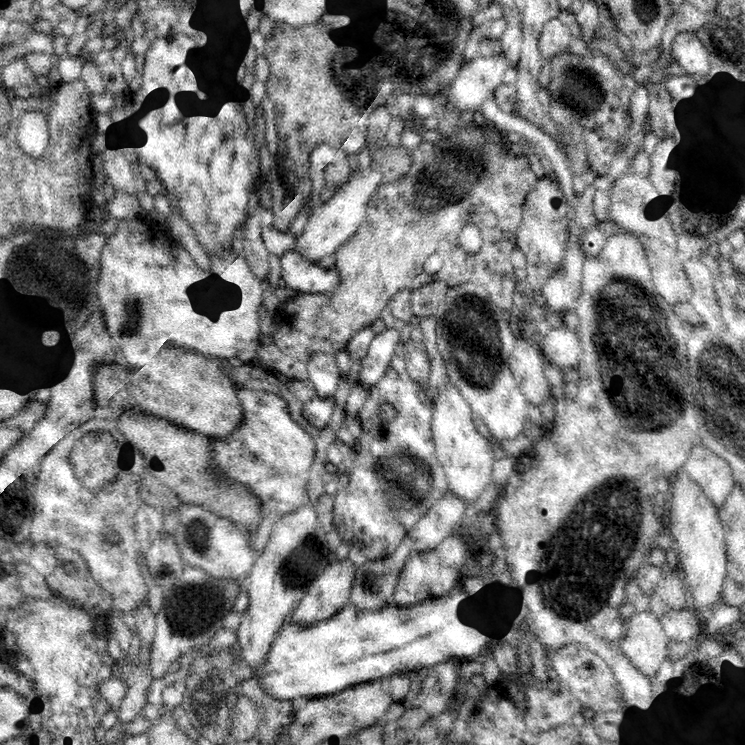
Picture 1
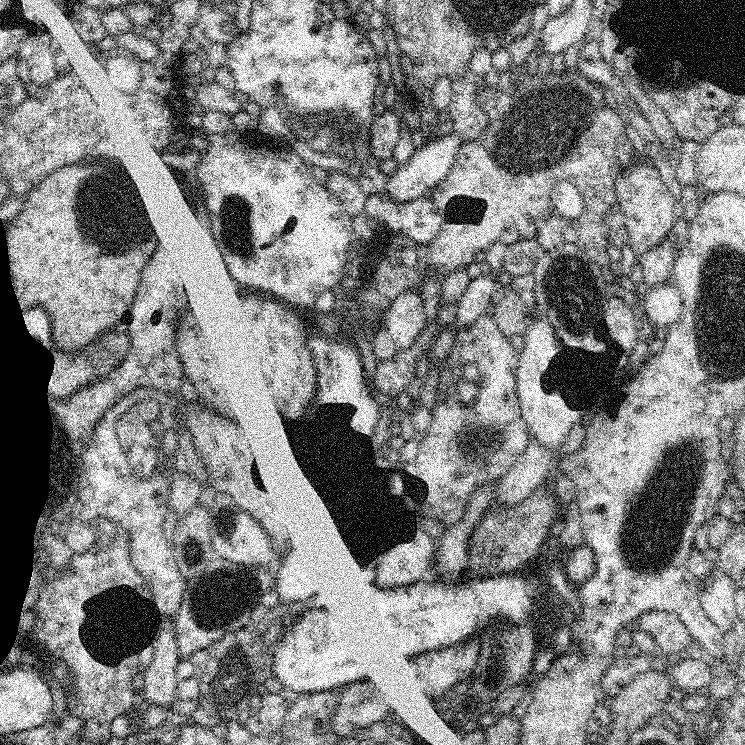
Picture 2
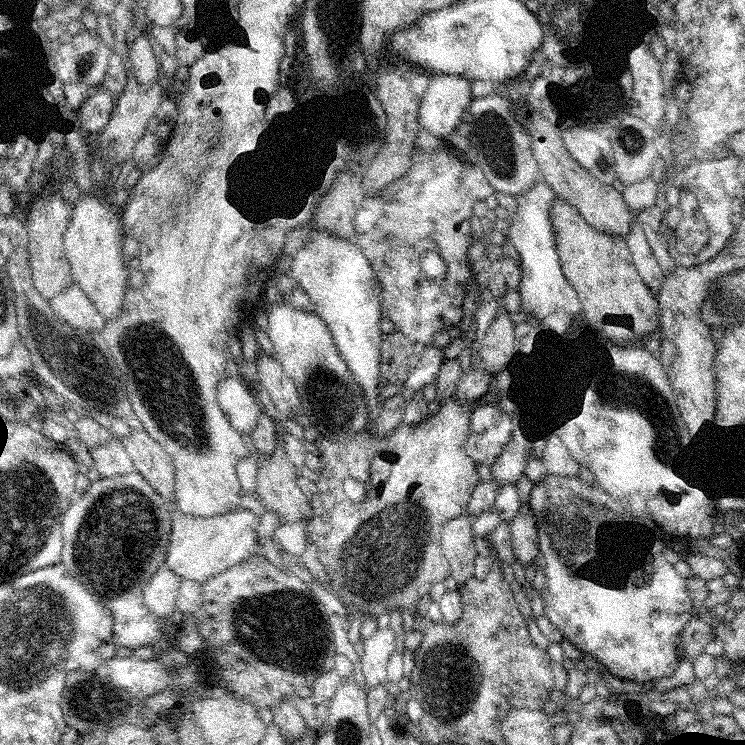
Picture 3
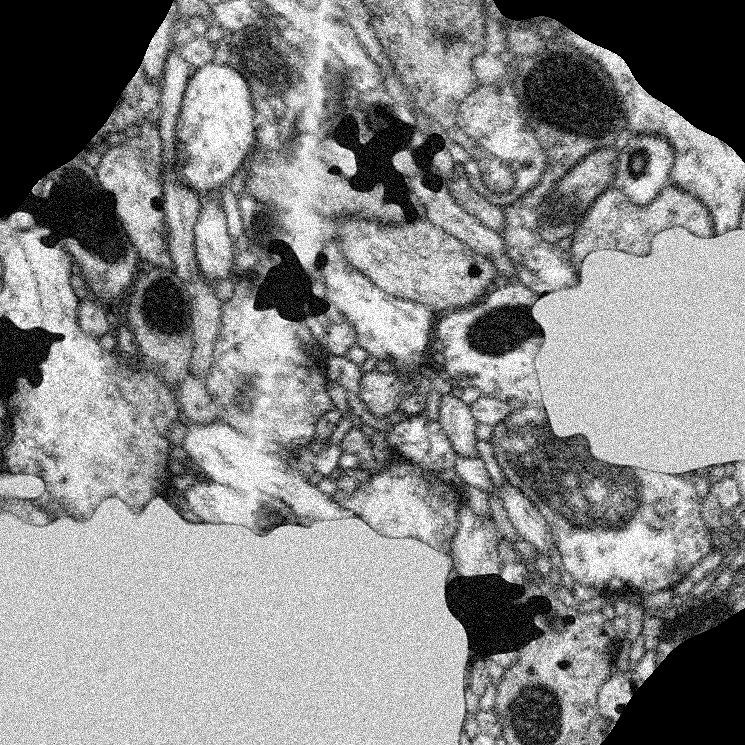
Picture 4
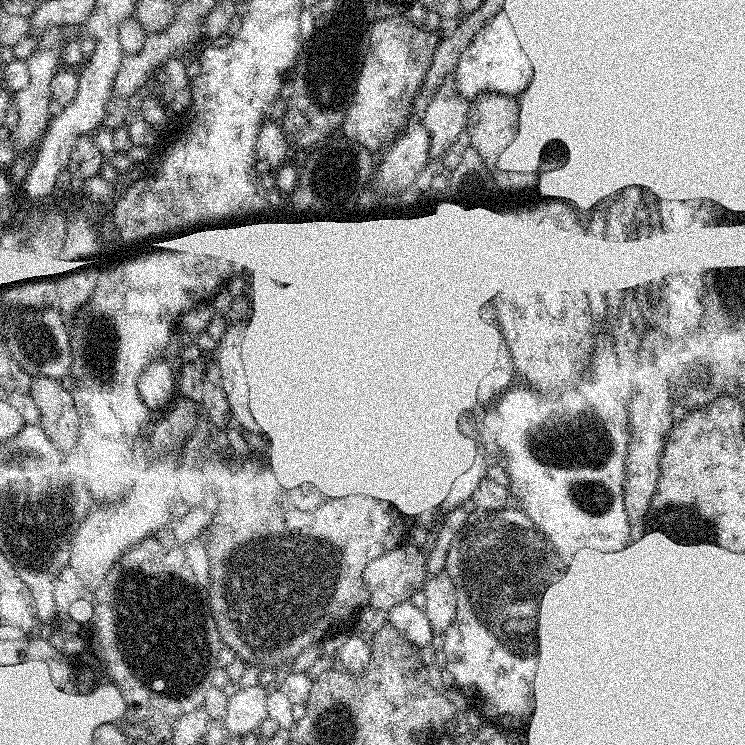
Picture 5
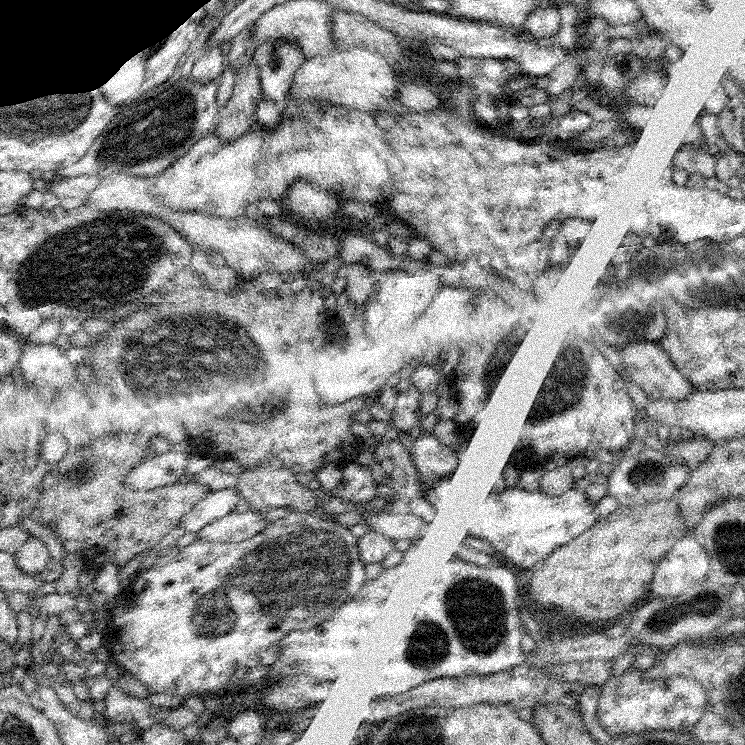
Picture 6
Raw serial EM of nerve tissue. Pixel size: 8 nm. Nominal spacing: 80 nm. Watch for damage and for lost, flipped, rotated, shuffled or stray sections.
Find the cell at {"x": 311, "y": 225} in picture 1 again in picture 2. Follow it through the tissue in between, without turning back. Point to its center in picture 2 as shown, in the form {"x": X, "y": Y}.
{"x": 429, "y": 164}

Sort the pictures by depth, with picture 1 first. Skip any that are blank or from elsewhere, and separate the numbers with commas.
1, 2, 3, 4, 5, 6

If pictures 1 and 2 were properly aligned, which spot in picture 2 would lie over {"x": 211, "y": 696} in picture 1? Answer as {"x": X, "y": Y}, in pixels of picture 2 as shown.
{"x": 231, "y": 686}

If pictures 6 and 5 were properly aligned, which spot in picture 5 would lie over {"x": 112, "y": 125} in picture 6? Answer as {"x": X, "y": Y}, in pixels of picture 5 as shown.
{"x": 5, "y": 537}

